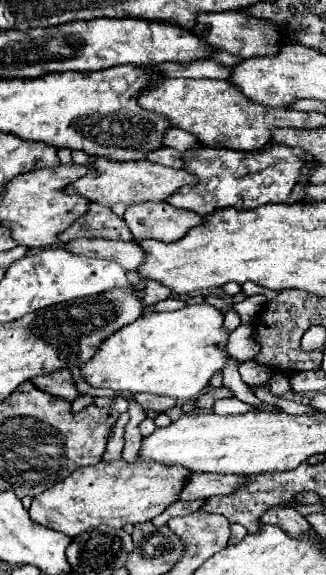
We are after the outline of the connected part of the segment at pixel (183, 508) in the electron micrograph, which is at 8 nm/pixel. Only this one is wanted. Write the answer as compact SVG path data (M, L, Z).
M176 502L176 504L170 504L160 516L156 516L154 520L152 520L152 524L154 526L164 526L170 518L174 518L174 516L184 516L184 514L188 514L188 512L196 512L198 508L200 508L200 504L202 502Z

